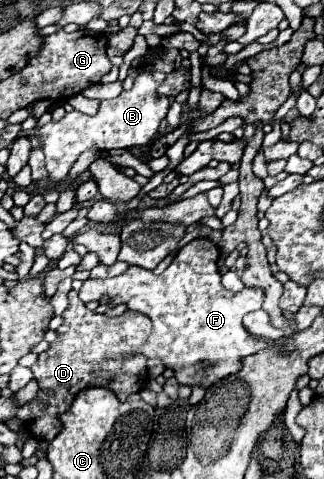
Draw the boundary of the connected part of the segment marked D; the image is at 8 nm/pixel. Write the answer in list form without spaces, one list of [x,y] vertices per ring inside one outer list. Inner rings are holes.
[[[78,291],[68,293],[70,307],[62,315],[62,325],[56,329],[58,337],[50,343],[48,351],[38,355],[34,363],[34,379],[40,389],[34,401],[26,403],[34,411],[34,419],[24,423],[24,431],[42,441],[52,441],[60,433],[58,415],[64,413],[74,401],[76,393],[86,387],[106,387],[116,393],[120,401],[126,401],[128,395],[140,391],[146,385],[146,357],[134,355],[128,361],[108,361],[108,347],[142,347],[146,343],[152,323],[146,315],[126,311],[122,317],[106,317],[102,313],[86,309],[78,299]],[[38,397],[44,397],[38,401]]]

